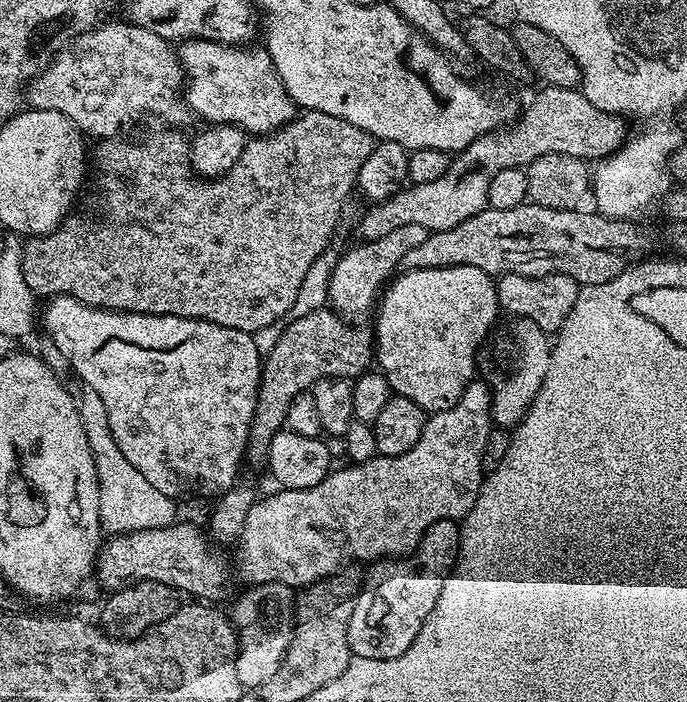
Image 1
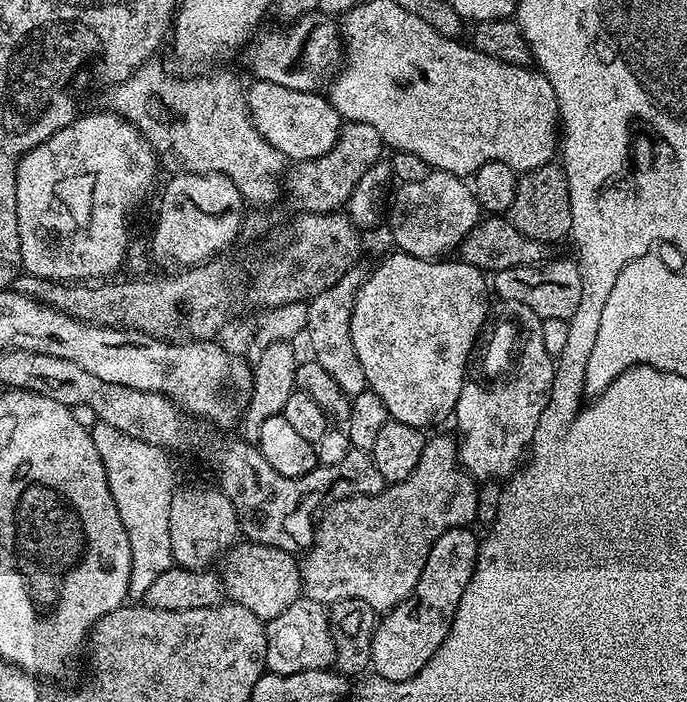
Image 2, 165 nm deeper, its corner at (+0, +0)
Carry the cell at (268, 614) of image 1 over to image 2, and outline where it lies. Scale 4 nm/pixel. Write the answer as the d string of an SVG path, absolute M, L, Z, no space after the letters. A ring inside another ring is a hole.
M301 595L278 618L266 624L266 662L267 671L274 674L290 675L300 671L318 671L331 669L336 662L336 647L332 631L328 625L328 608Z

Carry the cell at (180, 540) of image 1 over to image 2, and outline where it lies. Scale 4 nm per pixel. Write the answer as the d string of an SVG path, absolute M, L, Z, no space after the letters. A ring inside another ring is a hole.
M236 542L224 552L224 569L218 572L224 582L225 597L231 603L246 606L250 614L265 622L278 618L282 610L286 610L302 595L297 557L292 557L286 549L280 547L276 544Z

